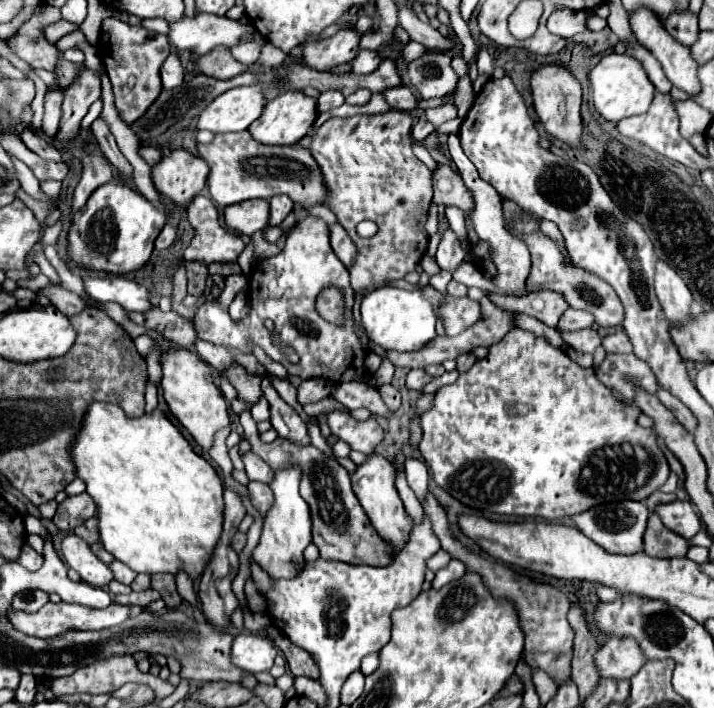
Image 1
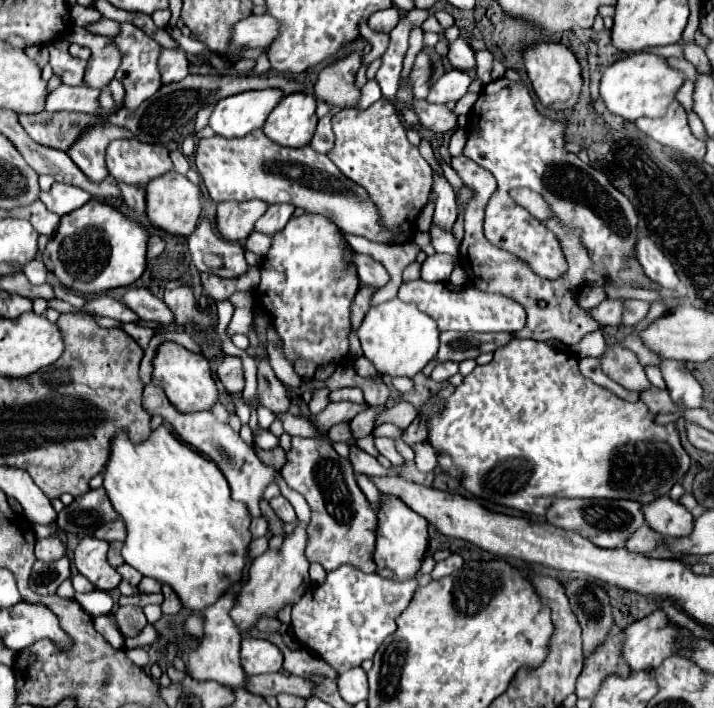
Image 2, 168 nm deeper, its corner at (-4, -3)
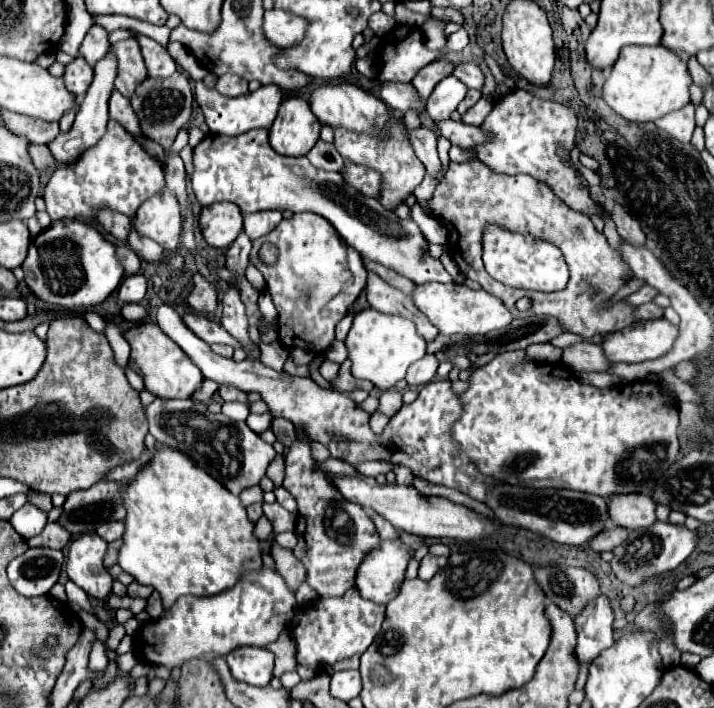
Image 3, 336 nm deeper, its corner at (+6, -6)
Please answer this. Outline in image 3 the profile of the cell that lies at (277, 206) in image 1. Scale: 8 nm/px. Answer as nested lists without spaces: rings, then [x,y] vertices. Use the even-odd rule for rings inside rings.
[[[258,211],[244,215],[244,233],[254,241],[266,233],[270,233],[282,221],[280,211]]]

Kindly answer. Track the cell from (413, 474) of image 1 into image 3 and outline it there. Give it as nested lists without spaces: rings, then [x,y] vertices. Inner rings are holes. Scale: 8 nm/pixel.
[[[356,587],[348,589],[340,597],[320,597],[312,605],[300,605],[290,623],[290,631],[298,647],[296,659],[302,679],[312,679],[318,667],[328,667],[350,659],[352,655],[362,655],[380,633],[384,617],[386,605],[364,599]]]

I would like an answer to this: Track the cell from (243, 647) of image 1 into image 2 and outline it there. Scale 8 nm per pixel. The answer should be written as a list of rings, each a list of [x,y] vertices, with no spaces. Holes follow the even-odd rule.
[[[244,636],[240,658],[242,658],[242,668],[248,676],[280,672],[284,664],[284,656],[276,644],[252,636]]]

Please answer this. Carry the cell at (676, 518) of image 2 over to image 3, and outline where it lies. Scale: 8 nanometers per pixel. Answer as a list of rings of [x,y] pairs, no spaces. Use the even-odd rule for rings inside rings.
[[[616,495],[610,499],[608,513],[626,529],[648,529],[656,523],[656,503],[648,495]]]

